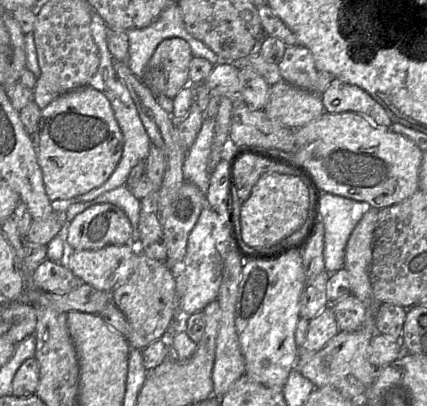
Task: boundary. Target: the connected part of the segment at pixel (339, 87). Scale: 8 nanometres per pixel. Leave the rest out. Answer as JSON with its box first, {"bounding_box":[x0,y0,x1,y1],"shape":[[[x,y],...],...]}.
{"bounding_box":[320,78,393,128],"shape":[[[338,78],[332,79],[320,97],[327,113],[359,113],[378,127],[390,128],[393,124],[385,109],[366,91]]]}

